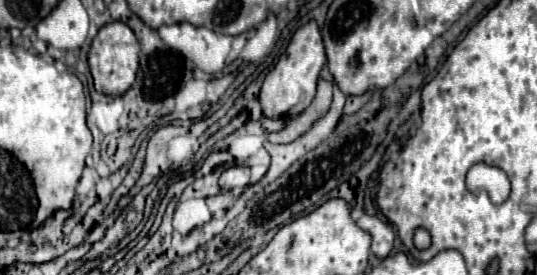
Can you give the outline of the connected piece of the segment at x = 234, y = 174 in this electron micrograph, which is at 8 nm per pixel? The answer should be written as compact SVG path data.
M232 166L232 168L222 172L220 188L222 190L242 188L242 186L248 186L248 180L250 180L250 168L246 168L246 166Z

